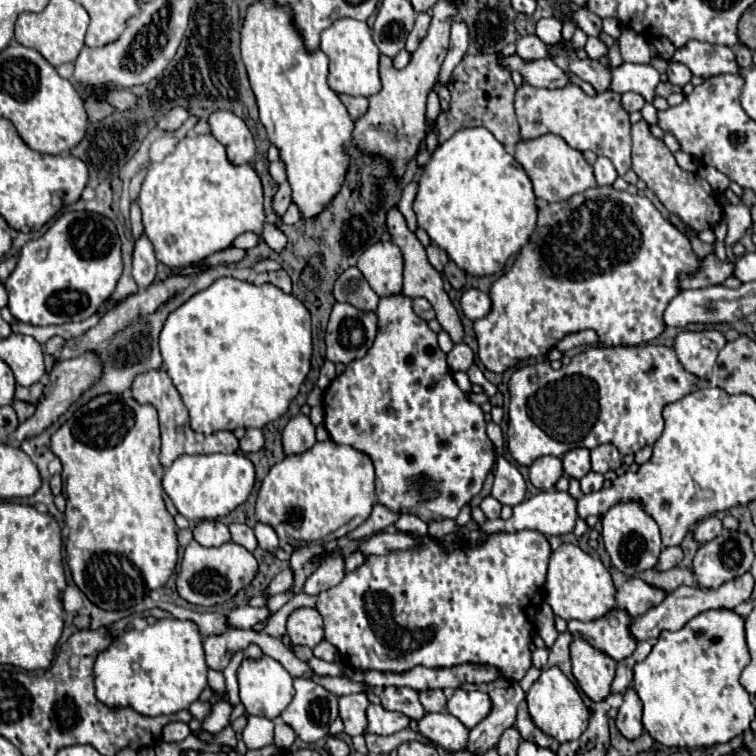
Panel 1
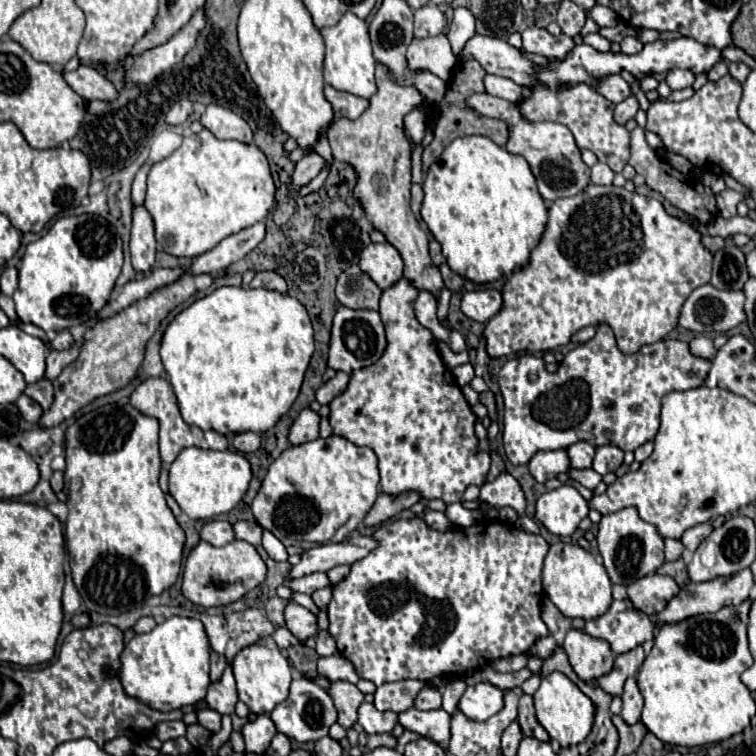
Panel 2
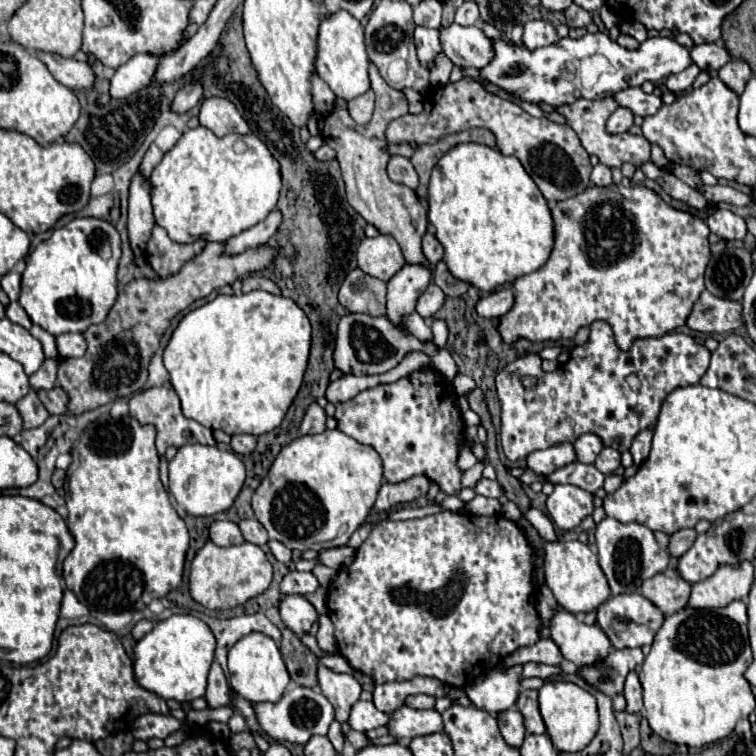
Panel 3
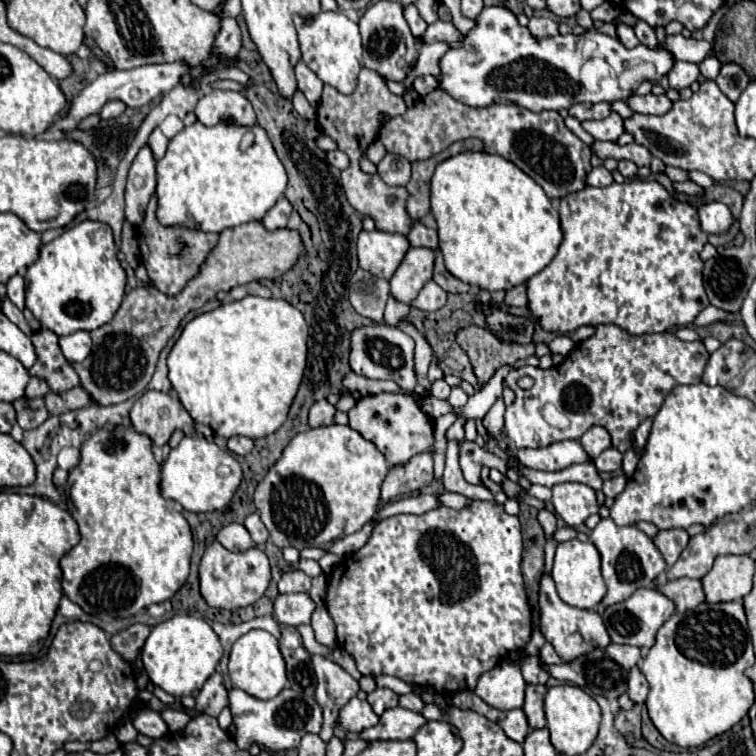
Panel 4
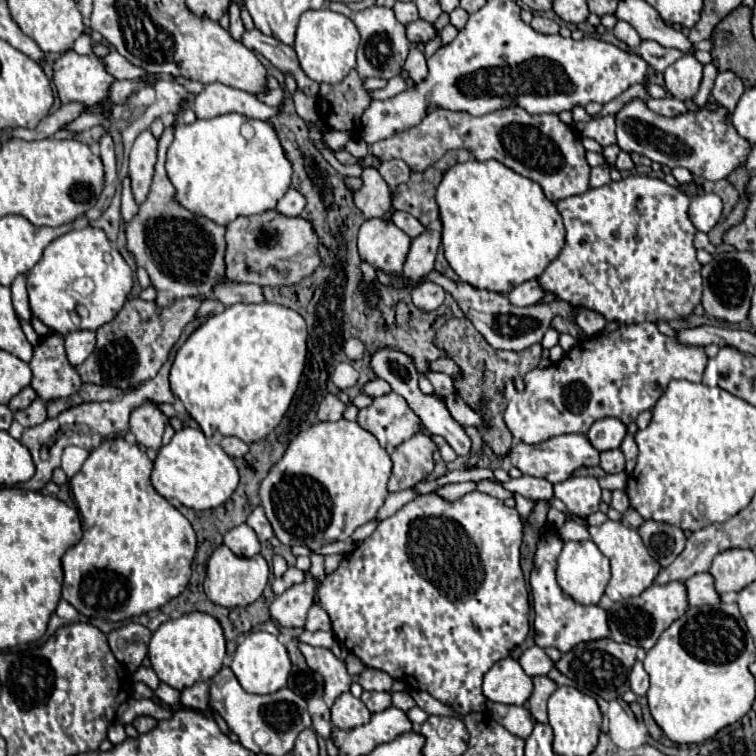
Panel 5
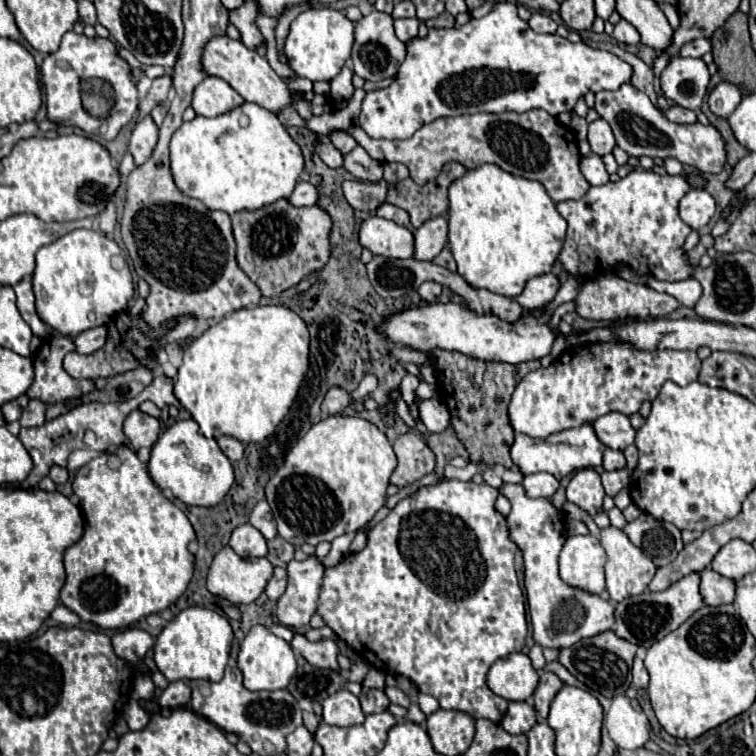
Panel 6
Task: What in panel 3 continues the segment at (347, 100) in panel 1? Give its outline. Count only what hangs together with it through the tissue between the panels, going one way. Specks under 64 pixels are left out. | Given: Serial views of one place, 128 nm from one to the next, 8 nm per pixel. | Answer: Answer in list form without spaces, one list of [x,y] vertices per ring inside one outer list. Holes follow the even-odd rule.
[[[318,74],[312,76],[312,96],[314,96],[314,108],[318,116],[326,118],[336,108],[336,94],[328,88],[324,80],[320,80]],[[368,90],[366,94],[354,98],[354,100],[348,100],[346,102],[346,110],[348,114],[352,116],[354,122],[358,124],[366,124],[370,118],[372,118],[372,110],[374,110],[374,92]]]

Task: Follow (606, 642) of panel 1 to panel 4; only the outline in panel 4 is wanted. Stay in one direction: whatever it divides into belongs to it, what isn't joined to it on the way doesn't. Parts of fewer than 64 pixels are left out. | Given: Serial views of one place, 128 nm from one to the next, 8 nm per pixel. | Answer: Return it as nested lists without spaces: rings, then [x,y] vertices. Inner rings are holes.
[[[638,588],[628,600],[612,604],[604,610],[602,618],[606,624],[606,630],[614,644],[630,644],[630,646],[646,646],[650,648],[654,644],[658,628],[674,614],[674,604],[664,594],[652,590],[652,588]]]

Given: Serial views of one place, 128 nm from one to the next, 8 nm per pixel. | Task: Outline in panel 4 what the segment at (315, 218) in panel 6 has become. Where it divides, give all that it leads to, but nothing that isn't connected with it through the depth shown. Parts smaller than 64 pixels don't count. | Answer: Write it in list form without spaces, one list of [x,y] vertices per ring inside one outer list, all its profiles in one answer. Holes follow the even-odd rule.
[[[262,222],[242,224],[240,228],[228,228],[220,232],[218,244],[210,250],[200,266],[200,272],[184,286],[182,292],[168,296],[158,292],[154,286],[132,288],[118,308],[116,316],[90,332],[92,352],[86,360],[74,362],[72,368],[80,376],[82,388],[90,394],[92,402],[98,406],[110,406],[138,396],[150,382],[158,356],[166,342],[172,338],[180,320],[196,308],[202,308],[222,290],[232,290],[234,286],[248,284],[252,280],[278,278],[298,260],[302,252],[302,240],[296,232],[282,228],[268,232]]]

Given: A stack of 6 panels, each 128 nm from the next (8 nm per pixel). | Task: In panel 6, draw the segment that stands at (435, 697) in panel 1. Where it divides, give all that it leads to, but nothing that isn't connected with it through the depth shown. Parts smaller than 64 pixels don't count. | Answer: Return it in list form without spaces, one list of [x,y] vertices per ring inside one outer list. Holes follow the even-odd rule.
[[[386,688],[384,692],[386,692],[386,696],[390,698],[392,704],[398,704],[398,706],[404,706],[404,708],[410,706],[410,698],[400,688]]]

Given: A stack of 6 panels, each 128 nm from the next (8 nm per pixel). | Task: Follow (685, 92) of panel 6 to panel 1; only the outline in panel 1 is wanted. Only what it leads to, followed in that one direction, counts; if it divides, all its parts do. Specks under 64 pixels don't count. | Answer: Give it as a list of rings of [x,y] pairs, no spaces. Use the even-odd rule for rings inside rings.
[[[668,62],[668,80],[672,84],[684,86],[684,84],[690,82],[690,78],[692,78],[692,72],[684,64],[680,64],[680,62]]]

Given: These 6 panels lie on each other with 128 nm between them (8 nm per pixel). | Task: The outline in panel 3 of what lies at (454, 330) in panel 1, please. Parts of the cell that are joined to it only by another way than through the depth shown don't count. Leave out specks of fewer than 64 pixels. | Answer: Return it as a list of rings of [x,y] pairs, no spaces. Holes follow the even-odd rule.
[[[374,64],[370,66],[370,82],[372,82],[372,90],[376,94],[376,108],[374,108],[372,120],[364,126],[356,124],[348,116],[344,104],[340,102],[340,106],[328,118],[324,118],[322,136],[324,136],[324,142],[330,148],[334,148],[334,152],[336,152],[336,160],[342,168],[342,176],[344,176],[344,182],[346,182],[348,204],[368,224],[376,226],[380,234],[388,234],[400,244],[406,264],[420,264],[420,266],[426,266],[432,272],[434,266],[422,254],[422,236],[426,234],[426,226],[428,226],[426,208],[420,204],[414,190],[410,190],[404,184],[392,182],[388,172],[386,172],[386,166],[388,166],[388,160],[390,160],[386,128],[394,118],[400,118],[400,116],[408,114],[408,100],[406,100],[402,90],[390,88],[384,82],[384,78],[380,76],[380,72]]]

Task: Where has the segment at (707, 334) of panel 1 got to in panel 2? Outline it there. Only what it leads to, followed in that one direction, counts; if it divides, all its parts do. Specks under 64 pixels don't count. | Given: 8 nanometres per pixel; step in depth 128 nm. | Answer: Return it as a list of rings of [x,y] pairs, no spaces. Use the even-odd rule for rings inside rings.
[[[696,336],[688,342],[690,346],[690,352],[698,358],[706,358],[706,360],[712,360],[714,354],[716,354],[716,348],[714,348],[714,340],[710,336]]]

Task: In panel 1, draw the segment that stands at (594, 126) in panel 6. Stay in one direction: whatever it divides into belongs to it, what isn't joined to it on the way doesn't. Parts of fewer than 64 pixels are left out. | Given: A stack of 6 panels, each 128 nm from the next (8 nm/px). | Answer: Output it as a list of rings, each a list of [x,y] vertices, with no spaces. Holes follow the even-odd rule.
[[[626,92],[626,94],[622,94],[622,104],[624,104],[624,108],[628,108],[628,112],[636,112],[636,110],[642,110],[646,100],[636,92]]]

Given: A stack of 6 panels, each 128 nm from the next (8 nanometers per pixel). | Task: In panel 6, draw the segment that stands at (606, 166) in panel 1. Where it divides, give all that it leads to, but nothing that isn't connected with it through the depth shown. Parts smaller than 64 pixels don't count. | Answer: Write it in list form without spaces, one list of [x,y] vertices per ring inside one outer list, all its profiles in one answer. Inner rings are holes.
[[[592,154],[590,158],[582,158],[582,172],[584,172],[584,178],[590,182],[590,186],[602,186],[602,184],[608,184],[608,172],[604,168],[604,162],[600,156]]]

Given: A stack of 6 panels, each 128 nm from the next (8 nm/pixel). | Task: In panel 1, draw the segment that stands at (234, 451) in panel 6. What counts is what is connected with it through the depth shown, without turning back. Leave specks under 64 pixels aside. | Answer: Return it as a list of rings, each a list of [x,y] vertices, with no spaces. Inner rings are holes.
[[[256,428],[246,430],[246,436],[240,440],[240,450],[244,454],[258,452],[262,446],[264,446],[264,434],[262,434],[262,430],[256,430]]]

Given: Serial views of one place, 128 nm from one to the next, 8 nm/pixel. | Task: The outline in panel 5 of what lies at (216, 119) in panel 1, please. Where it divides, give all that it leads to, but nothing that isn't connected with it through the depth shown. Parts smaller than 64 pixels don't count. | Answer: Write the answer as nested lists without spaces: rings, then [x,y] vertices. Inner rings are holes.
[[[208,84],[192,104],[198,118],[216,118],[220,114],[236,112],[248,120],[268,120],[278,114],[278,108],[262,104],[254,94],[230,88],[226,84]]]

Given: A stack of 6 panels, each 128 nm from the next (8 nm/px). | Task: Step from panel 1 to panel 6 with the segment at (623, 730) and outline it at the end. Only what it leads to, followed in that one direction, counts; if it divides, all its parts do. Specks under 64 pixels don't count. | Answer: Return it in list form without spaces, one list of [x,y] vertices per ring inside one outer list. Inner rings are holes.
[[[634,658],[632,676],[634,676],[632,686],[634,686],[636,690],[640,690],[640,688],[646,688],[646,686],[648,686],[648,672],[646,672],[646,668],[644,668],[644,664],[642,664],[642,660],[640,660],[640,658]]]

